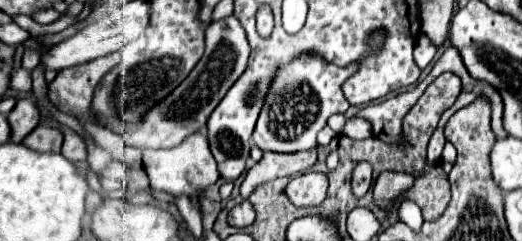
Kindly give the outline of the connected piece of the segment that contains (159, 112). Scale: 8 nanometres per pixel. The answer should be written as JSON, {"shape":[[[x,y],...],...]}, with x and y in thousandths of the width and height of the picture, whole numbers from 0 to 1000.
{"shape":[[[435,66],[408,91],[393,133],[393,224],[366,290],[366,307],[339,357],[339,373],[282,465],[278,515],[251,523],[251,606],[259,614],[328,614],[339,606],[354,564],[385,539],[397,490],[416,448],[431,382],[458,332],[462,299],[473,282],[477,183],[469,124],[462,116],[454,66]]]}

